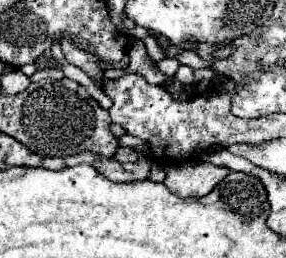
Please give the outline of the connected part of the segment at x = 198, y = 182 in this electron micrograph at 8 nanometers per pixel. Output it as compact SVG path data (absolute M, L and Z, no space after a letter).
M183 162L171 166L165 184L183 198L199 198L209 194L231 170L209 162Z

